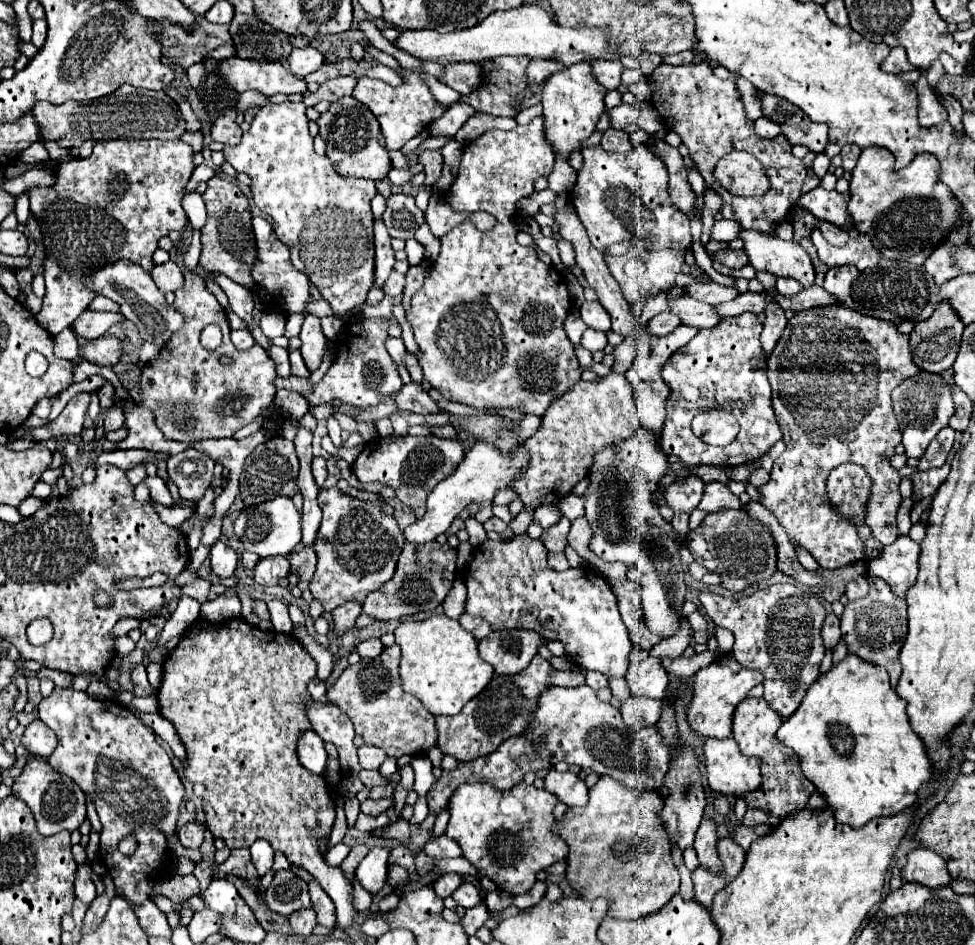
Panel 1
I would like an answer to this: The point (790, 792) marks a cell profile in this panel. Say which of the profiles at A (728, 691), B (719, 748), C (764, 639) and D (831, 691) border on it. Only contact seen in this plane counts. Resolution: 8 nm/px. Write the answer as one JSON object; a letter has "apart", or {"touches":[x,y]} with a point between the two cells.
{"A":{"touches":[733,714]},"B":{"touches":[749,755]},"C":{"touches":[772,708]},"D":{"touches":[804,774]}}

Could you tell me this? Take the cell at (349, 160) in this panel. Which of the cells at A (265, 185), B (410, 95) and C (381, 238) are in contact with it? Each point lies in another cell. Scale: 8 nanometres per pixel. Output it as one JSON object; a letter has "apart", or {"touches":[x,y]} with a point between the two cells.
{"A":{"touches":[345,176]},"B":{"touches":[370,111]},"C":"apart"}

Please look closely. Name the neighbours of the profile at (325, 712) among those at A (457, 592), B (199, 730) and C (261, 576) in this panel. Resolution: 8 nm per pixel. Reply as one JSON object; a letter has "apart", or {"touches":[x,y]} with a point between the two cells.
{"A":"apart","B":{"touches":[306,715]},"C":"apart"}

